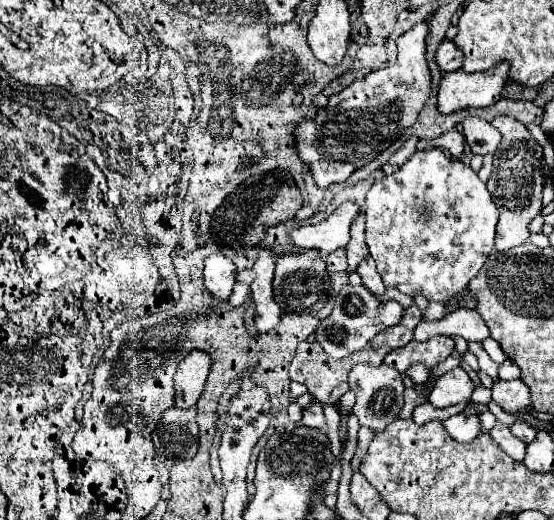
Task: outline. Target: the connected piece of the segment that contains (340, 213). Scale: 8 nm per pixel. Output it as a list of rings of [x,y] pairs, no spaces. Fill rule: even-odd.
[[[353,201],[337,207],[325,221],[317,225],[303,225],[291,233],[291,239],[301,249],[319,249],[331,253],[349,243],[349,227],[361,207]]]

